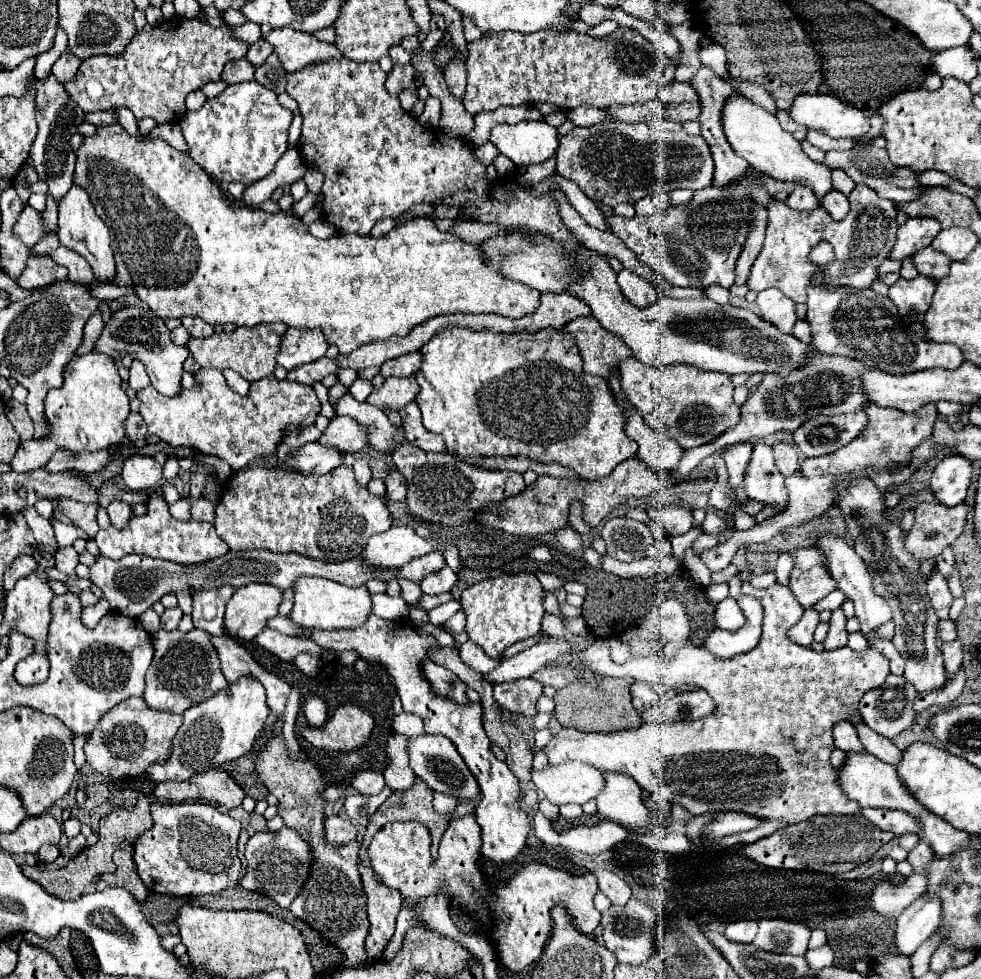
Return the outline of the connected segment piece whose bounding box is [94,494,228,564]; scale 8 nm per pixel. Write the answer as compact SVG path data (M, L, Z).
M150 494L146 502L146 514L144 516L132 516L124 528L106 528L98 530L96 544L100 548L100 554L112 560L120 560L126 554L144 554L160 560L172 560L178 564L200 564L204 560L222 556L228 552L228 546L224 540L216 534L214 524L210 522L180 522L168 512L168 504L160 494Z

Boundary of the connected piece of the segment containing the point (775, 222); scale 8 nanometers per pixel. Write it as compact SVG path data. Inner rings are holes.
M854 186L848 200L850 212L842 222L834 222L823 206L799 212L790 210L780 200L770 202L766 208L768 222L764 246L748 278L750 290L760 292L764 288L776 286L796 304L806 302L806 286L812 282L812 272L818 268L816 264L808 262L808 252L822 240L830 242L836 254L834 264L824 268L828 284L868 288L876 278L876 268L882 264L882 260L888 258L888 252L896 242L896 206L890 200L882 200L868 186Z

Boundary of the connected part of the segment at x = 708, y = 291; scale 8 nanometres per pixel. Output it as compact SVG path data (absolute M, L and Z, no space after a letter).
M708 286L708 288L704 288L704 296L706 298L710 298L710 300L714 300L714 302L718 302L718 304L728 304L728 298L730 298L730 292L726 290L726 288L722 288L722 286Z

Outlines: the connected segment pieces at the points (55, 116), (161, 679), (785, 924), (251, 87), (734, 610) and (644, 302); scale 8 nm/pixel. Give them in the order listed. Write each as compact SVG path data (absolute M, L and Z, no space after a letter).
M50 74L50 78L46 82L38 82L36 120L38 120L40 130L38 130L38 136L36 136L34 144L32 144L32 148L30 148L32 166L36 168L40 180L48 182L48 186L50 186L48 192L58 200L72 186L76 154L74 154L74 150L70 146L70 138L78 132L78 126L86 122L86 114L82 112L82 108L78 108L74 104L74 100L70 100L66 88L62 84L58 84L54 80L54 76Z
M194 628L190 632L158 630L152 636L152 640L156 652L146 676L146 692L144 692L144 700L150 704L150 708L182 714L184 710L212 698L214 694L230 692L228 680L220 668L218 652L212 646L210 634L206 630L200 628Z
M762 918L754 944L760 950L802 956L808 950L808 940L810 940L810 930L798 928L796 922L782 918Z
M250 80L228 86L220 96L206 100L198 112L186 112L180 120L180 128L190 156L204 172L224 186L230 182L250 186L266 178L288 150L288 128L292 118L294 114L278 102L274 92Z
M728 596L716 604L714 620L716 620L716 626L726 632L738 632L746 624L746 616L742 614L738 602L732 596Z
M626 268L618 274L618 286L626 300L636 308L646 308L660 300L660 294L656 294L656 288L650 282L636 276L634 272L628 272Z

